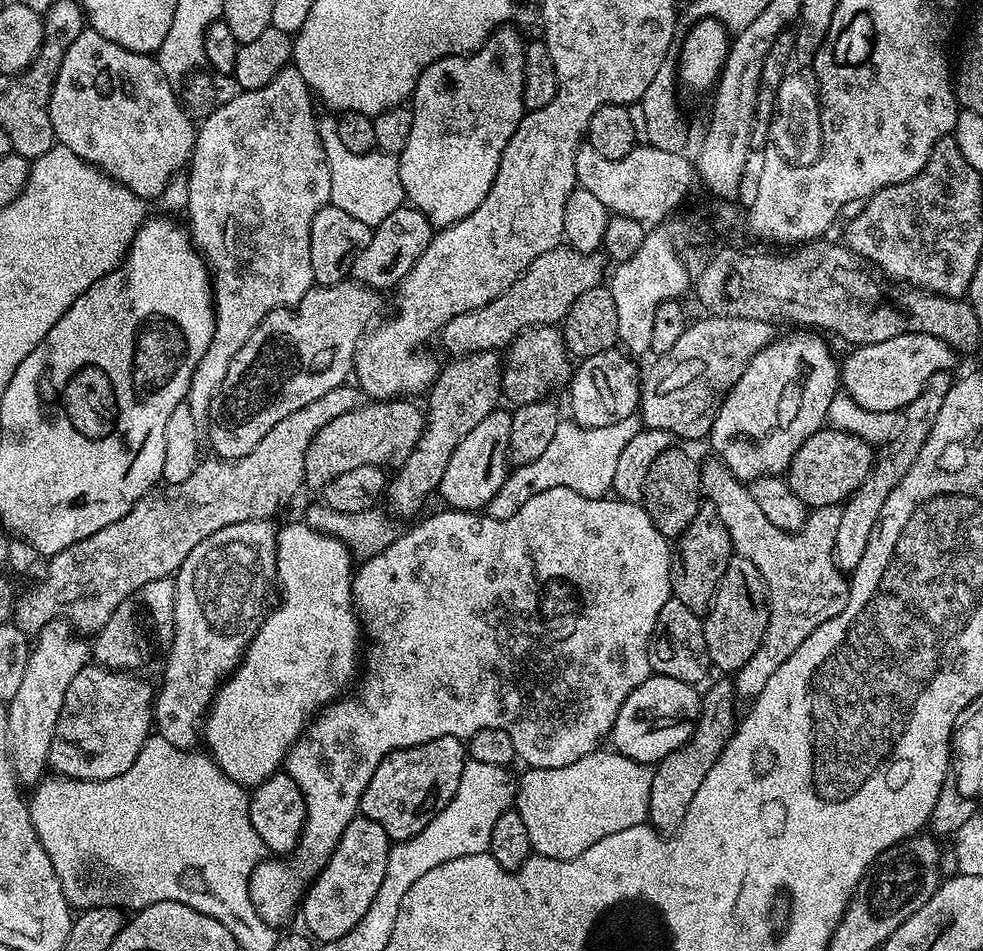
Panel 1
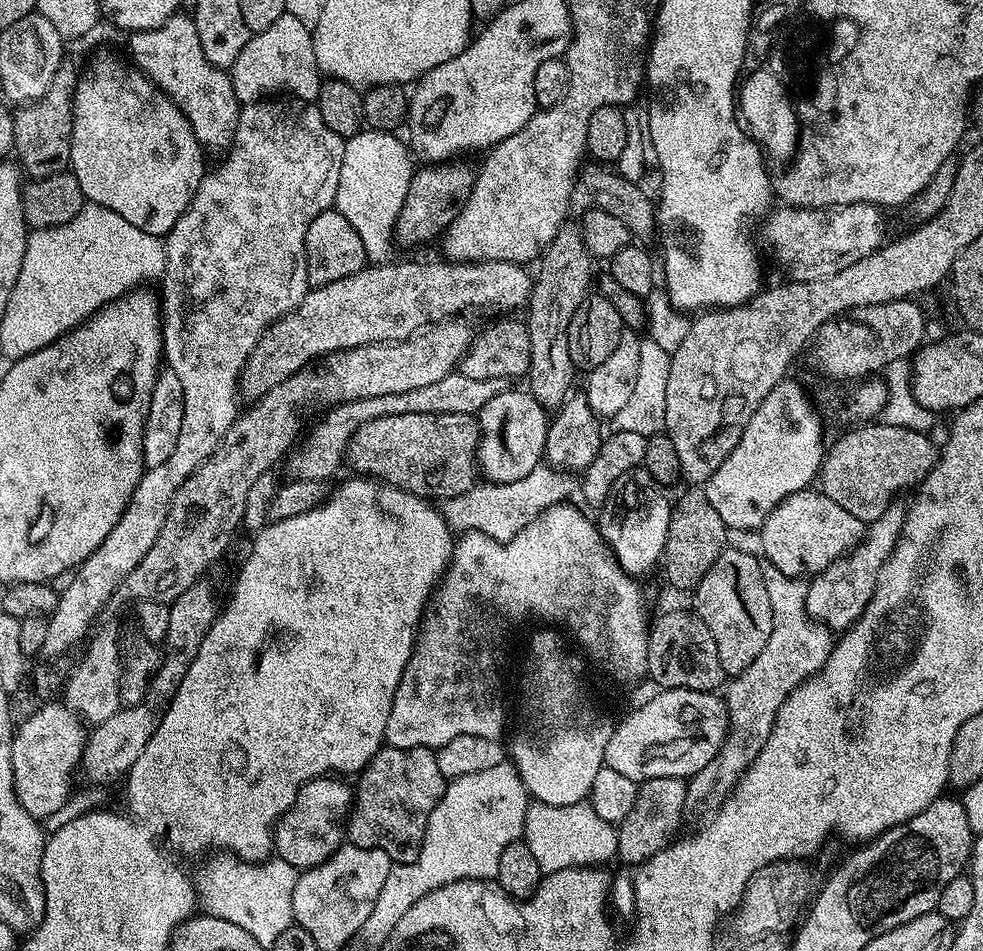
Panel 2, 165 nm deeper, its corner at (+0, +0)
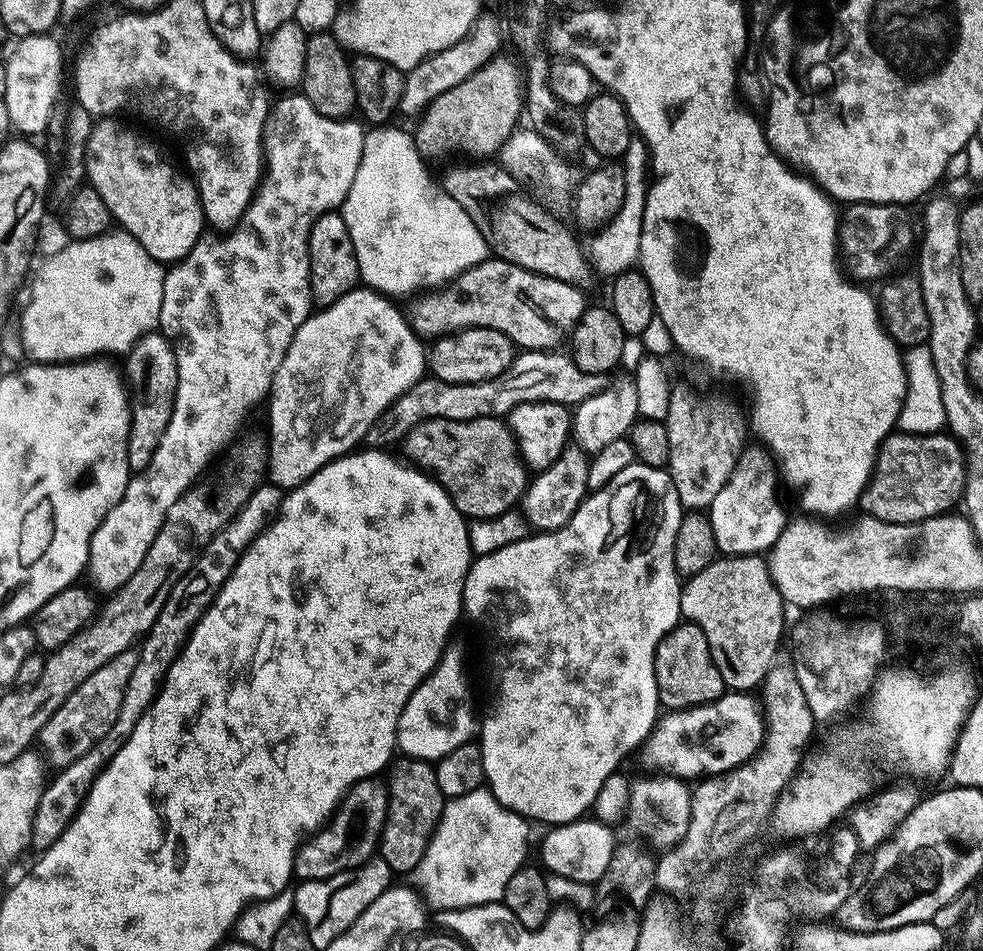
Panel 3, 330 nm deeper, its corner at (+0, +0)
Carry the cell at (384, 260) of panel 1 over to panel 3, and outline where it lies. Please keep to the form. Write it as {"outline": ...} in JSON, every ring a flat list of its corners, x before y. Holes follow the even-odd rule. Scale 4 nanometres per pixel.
{"outline":[[497,54,493,60,486,62,486,66,482,66,482,70,474,70,466,82,446,90,446,94,438,94,438,98,434,98,434,102,430,102,430,106,424,109,418,120,420,125,414,128,417,150,424,158,436,156,447,148,461,148,469,152,472,158,492,158,495,152,497,155,503,149,513,132,517,131,519,124,516,123,522,120,524,112,524,78,521,65,504,55]]}

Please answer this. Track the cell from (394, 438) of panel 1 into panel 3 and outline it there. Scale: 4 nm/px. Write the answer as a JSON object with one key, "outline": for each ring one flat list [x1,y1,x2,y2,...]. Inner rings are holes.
{"outline":[[499,416,473,420,427,420,410,430,408,437,402,441,403,448,403,455,415,467,431,474,447,490,457,510,472,522,511,513,521,503,524,490,530,483,530,472,520,457,512,429]]}

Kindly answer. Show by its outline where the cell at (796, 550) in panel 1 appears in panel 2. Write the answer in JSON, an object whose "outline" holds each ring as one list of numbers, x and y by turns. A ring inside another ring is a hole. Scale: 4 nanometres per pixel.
{"outline":[[762,563,762,574,766,582,766,595,770,598,772,629,770,642,766,642,762,654,744,672,727,681,728,737,713,758,698,774,687,781,685,813,689,817,711,817,719,812,724,801,729,799,736,783,743,778,744,771,758,758,758,754,776,725,776,715,791,692,816,675,832,652,834,633,825,624,818,624,806,610,808,584,794,576,784,576,772,564]]}

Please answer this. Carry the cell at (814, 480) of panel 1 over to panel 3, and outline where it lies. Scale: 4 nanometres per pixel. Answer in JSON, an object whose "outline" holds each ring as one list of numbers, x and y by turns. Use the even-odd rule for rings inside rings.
{"outline":[[896,430,880,443,880,453,876,456,876,465,872,467,872,477,860,495,859,507,864,508,867,515,882,522,920,524,926,518,951,513,955,509,952,507,961,503,966,478,965,451,955,436,943,431,934,432,930,436,915,436]]}

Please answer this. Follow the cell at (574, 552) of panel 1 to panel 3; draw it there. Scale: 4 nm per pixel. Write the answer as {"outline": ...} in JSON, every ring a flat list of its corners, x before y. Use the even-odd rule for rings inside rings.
{"outline":[[455,646,449,647,440,665,416,687,398,718,396,747,405,757,435,762,450,750,469,743,474,736,472,700,468,697,468,680,464,677,464,660]]}

